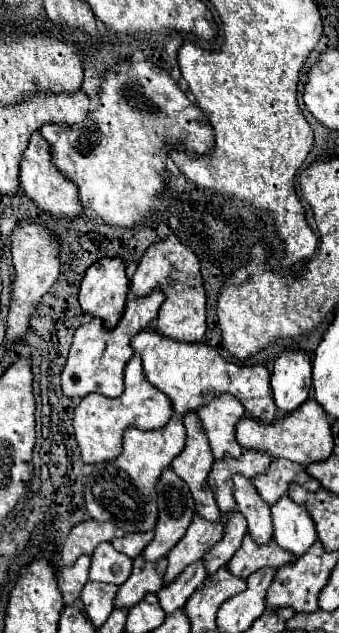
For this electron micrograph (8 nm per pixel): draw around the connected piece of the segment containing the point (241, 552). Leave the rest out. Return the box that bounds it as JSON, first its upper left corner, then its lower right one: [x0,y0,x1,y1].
[226,535,294,579]

